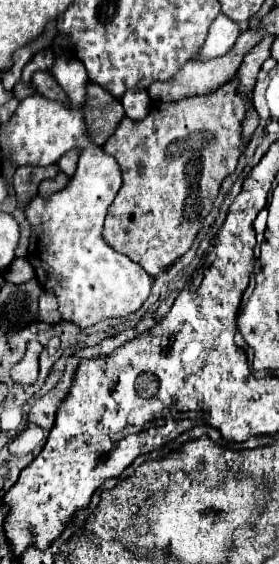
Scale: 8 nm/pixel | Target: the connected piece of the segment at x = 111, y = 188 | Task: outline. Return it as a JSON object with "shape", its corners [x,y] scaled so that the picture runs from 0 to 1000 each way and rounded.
{"shape":[[[294,176],[280,183],[265,179],[265,264],[280,264],[287,275],[280,300],[251,317],[251,353],[158,353],[143,371],[129,346],[93,363],[86,378],[115,406],[93,459],[122,473],[158,516],[201,523],[222,569],[308,583],[373,566],[459,562],[495,551],[538,523],[538,488],[366,424],[380,371],[401,363],[437,314],[423,285],[323,250],[294,186]]]}

